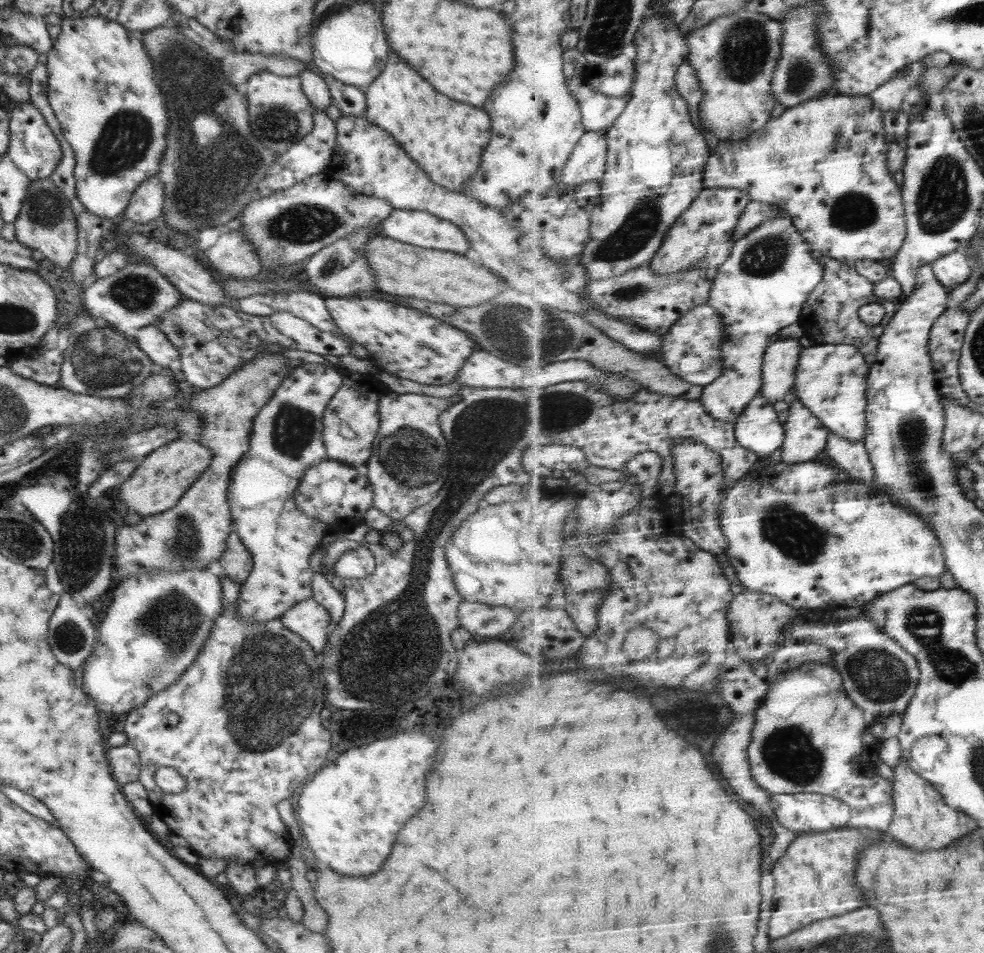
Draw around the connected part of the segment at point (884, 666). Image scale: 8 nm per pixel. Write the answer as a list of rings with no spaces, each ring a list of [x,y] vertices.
[[[860,614],[848,621],[818,621],[810,624],[803,617],[798,617],[786,625],[784,634],[788,634],[791,642],[826,644],[832,648],[835,667],[844,675],[845,688],[856,699],[856,703],[864,707],[868,722],[875,725],[884,722],[892,714],[905,714],[909,709],[922,678],[918,658],[886,630],[882,630],[870,616]]]

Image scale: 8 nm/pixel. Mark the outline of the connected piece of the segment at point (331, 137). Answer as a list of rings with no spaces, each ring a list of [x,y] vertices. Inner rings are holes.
[[[322,109],[314,113],[313,121],[312,132],[308,132],[300,142],[296,142],[285,153],[277,154],[265,180],[268,182],[270,189],[274,191],[286,190],[310,176],[323,173],[331,164],[331,158],[337,153],[335,148],[337,132],[335,120],[326,113],[326,110]]]

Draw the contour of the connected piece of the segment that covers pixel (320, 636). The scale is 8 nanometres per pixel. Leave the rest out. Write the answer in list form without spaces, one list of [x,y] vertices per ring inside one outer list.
[[[308,598],[288,608],[279,618],[284,627],[288,627],[288,630],[309,642],[317,654],[320,654],[320,658],[326,653],[324,648],[328,646],[330,633],[328,607],[318,604],[313,598]]]

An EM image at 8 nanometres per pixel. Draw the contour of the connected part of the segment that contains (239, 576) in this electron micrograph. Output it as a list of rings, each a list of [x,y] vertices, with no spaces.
[[[233,531],[228,535],[226,550],[222,553],[222,557],[218,559],[218,562],[220,562],[220,566],[222,567],[221,575],[230,575],[234,581],[240,584],[246,581],[254,566],[252,553],[242,543],[242,539],[238,537],[238,533]]]

